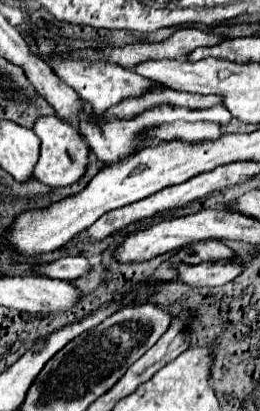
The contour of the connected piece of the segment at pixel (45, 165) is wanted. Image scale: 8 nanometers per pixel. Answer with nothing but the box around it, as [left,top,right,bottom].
[34,117,90,189]

